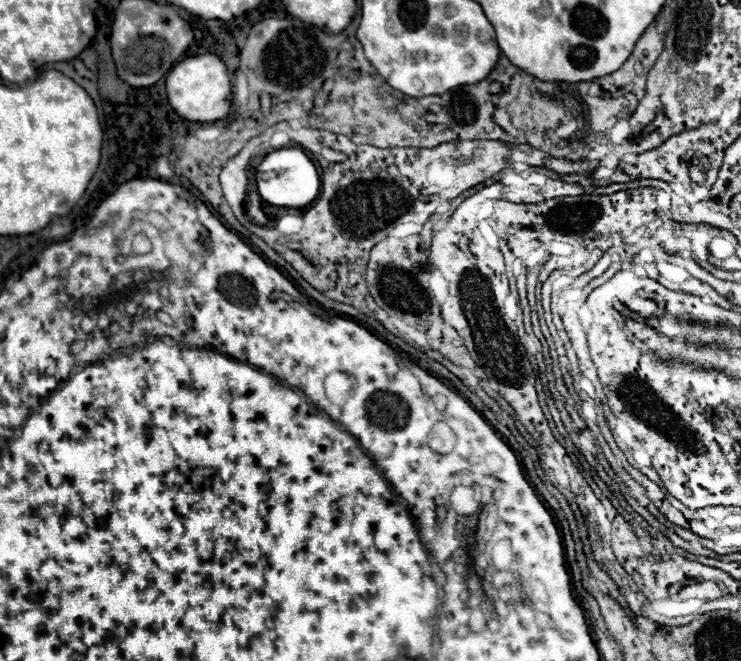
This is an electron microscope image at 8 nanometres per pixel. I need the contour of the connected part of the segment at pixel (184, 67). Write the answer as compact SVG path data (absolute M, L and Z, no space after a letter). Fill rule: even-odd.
M214 53L192 55L176 63L166 77L166 93L168 93L168 101L172 103L172 109L188 121L212 123L224 119L230 113L230 103L232 103L230 73L224 61Z

